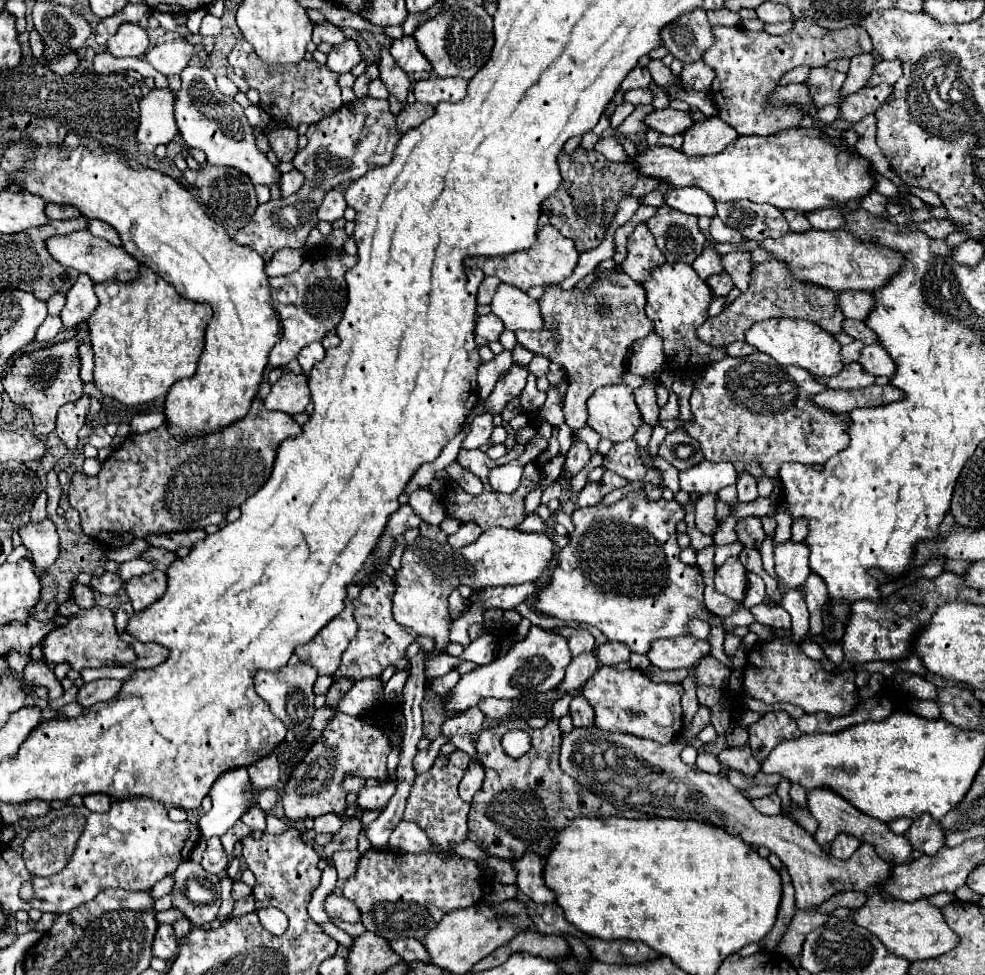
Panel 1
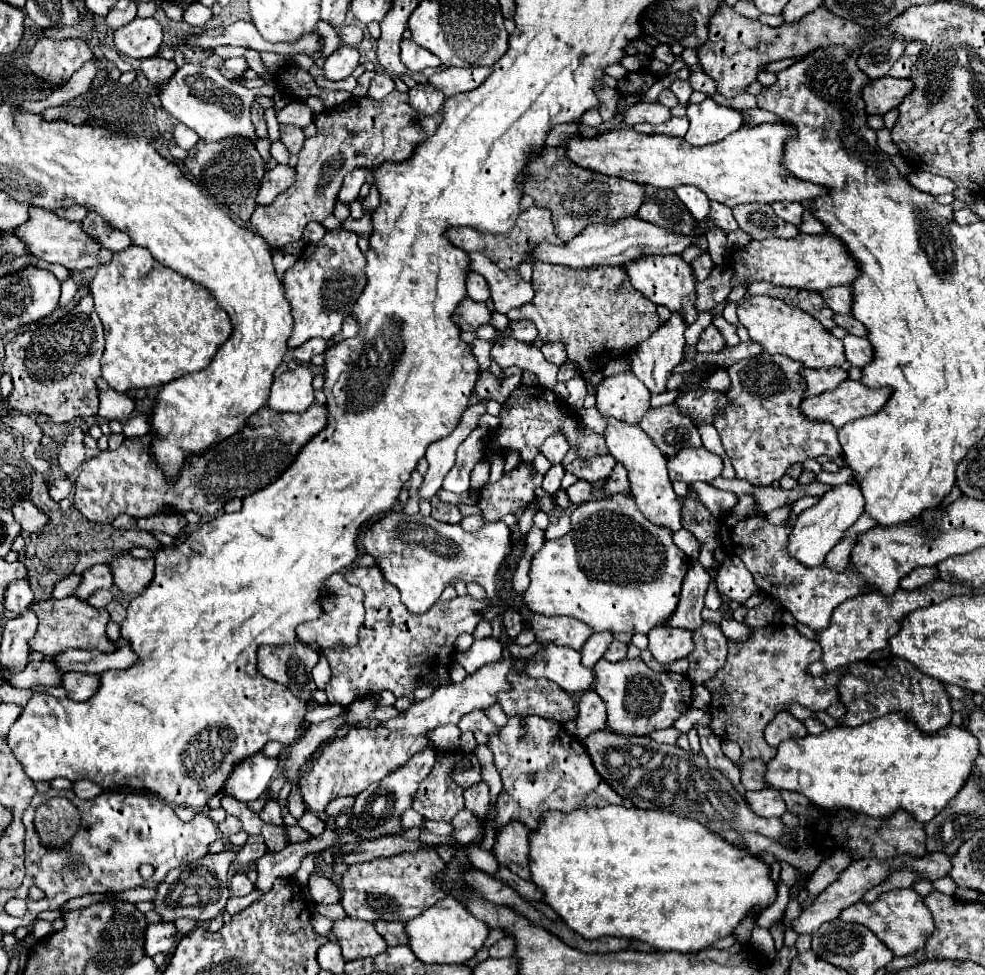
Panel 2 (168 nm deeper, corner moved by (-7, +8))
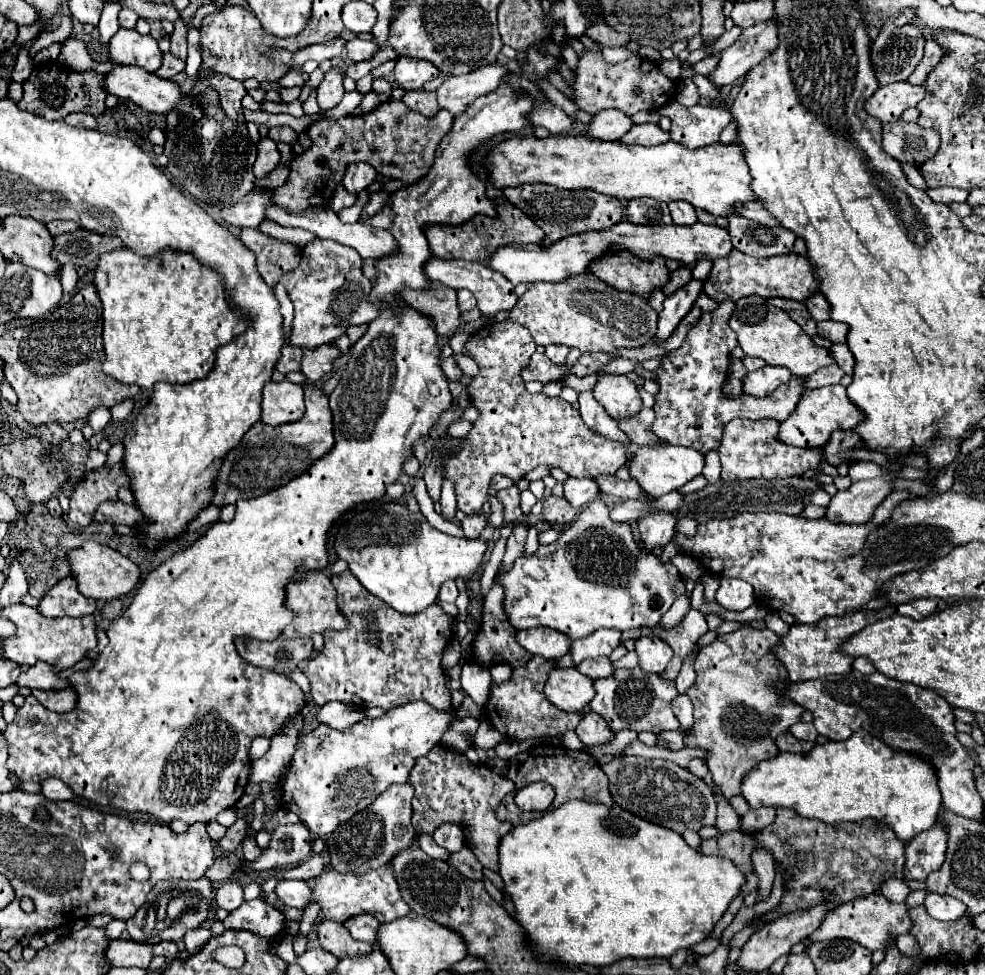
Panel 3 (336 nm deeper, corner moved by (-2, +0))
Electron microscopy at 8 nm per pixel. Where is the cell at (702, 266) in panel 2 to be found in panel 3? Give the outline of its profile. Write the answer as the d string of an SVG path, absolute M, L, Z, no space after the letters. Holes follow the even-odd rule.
M679 267L677 271L673 271L671 281L667 283L667 287L665 287L665 291L663 291L663 293L665 293L665 295L669 295L669 293L673 293L673 291L677 291L677 289L685 287L691 279L693 279L691 269L689 269L689 267Z

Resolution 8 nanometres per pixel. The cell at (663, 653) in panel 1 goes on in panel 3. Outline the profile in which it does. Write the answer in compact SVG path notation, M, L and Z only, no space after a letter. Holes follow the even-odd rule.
M661 637L637 639L635 651L639 655L639 667L651 673L663 673L673 657L673 649L665 641L661 641Z

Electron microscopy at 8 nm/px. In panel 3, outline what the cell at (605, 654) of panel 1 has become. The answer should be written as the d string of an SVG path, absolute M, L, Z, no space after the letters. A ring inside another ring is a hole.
M601 657L601 659L585 659L585 663L575 665L575 669L579 669L581 673L589 675L591 679L603 679L613 675L613 665L609 661L609 657Z

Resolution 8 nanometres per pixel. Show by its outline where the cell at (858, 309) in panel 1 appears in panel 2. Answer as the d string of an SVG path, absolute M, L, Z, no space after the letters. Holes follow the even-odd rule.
M830 287L820 293L822 299L834 313L850 313L852 309L852 289L850 287Z

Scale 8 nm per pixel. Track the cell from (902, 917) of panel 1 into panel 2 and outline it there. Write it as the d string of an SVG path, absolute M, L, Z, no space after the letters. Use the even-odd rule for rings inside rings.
M894 889L894 891L882 893L878 901L872 905L858 901L840 911L840 921L866 925L882 943L886 943L886 947L890 947L890 951L896 957L918 951L926 943L928 935L934 931L934 919L930 917L928 907L924 905L922 897L914 889Z

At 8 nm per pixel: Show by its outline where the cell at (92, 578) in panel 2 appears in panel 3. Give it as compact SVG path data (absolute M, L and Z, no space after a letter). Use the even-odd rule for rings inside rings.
M61 579L39 603L39 611L45 617L83 617L95 613L97 601L79 593L77 579Z

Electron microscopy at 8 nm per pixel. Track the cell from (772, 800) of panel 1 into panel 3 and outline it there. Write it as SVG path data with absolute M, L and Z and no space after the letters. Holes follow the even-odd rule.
M759 807L759 809L751 809L741 817L741 827L743 831L761 831L763 827L767 827L769 823L773 823L775 819L775 807Z

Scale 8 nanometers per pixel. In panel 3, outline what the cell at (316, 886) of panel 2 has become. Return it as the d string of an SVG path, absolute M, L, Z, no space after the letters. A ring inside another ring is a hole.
M297 879L279 881L275 889L277 889L279 899L281 899L287 907L305 909L305 907L311 903L311 897L313 897L313 891L311 891L311 887L307 885L307 881L297 881Z

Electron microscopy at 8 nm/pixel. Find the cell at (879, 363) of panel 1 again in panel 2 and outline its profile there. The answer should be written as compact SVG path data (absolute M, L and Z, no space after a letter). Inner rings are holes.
M846 335L842 339L844 343L844 355L846 355L846 361L854 367L864 367L872 361L872 347L868 343L866 337L854 337L854 335Z

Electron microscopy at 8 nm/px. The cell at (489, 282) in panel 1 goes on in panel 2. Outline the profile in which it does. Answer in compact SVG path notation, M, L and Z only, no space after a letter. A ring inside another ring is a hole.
M470 273L466 277L466 291L468 291L468 297L474 299L474 301L486 301L490 297L490 291L488 291L488 283L482 275L478 273Z

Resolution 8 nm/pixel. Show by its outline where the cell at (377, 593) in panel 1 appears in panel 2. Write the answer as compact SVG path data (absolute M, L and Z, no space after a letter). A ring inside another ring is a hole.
M352 567L344 573L344 579L350 585L356 585L364 591L364 607L366 607L366 619L358 633L358 643L354 647L330 647L330 651L322 651L324 657L330 663L332 679L326 685L326 697L328 703L342 703L350 705L356 699L368 695L368 693L382 693L390 691L396 697L408 697L414 701L414 689L424 685L450 685L452 679L448 677L452 653L454 653L454 641L460 633L472 633L480 621L476 615L478 609L490 607L490 601L474 601L472 597L456 597L452 601L438 601L426 615L414 615L406 611L406 607L400 601L398 591L384 581L378 567Z

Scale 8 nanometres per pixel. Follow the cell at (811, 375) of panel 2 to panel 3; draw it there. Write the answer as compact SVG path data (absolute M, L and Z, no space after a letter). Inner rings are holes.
M719 303L719 307L711 313L703 313L701 321L687 333L683 345L673 351L657 371L637 369L635 373L643 379L659 379L659 395L655 397L655 423L653 431L657 437L669 441L671 445L693 447L699 453L709 449L717 449L721 443L723 425L735 417L747 419L777 419L785 421L797 407L801 393L805 391L805 379L791 377L791 381L783 383L773 395L757 399L749 395L739 395L735 399L723 397L723 381L727 377L727 365L731 349L737 345L737 337L729 327L729 317L735 309L735 303Z

